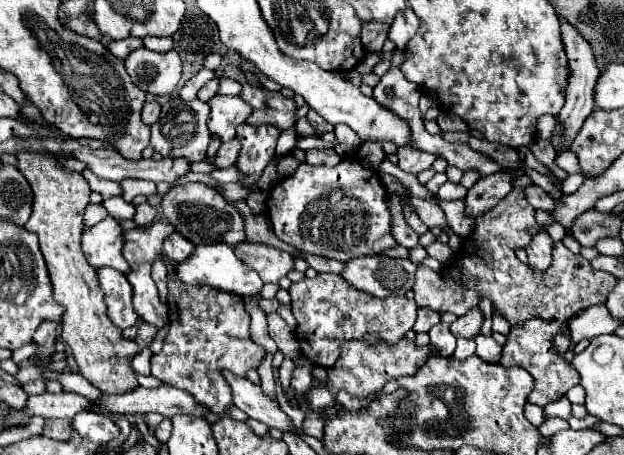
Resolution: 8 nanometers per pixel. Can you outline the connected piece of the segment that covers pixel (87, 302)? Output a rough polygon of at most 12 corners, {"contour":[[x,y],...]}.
{"contour":[[20,151],[62,339],[102,393],[136,377],[134,341],[106,317],[80,249],[90,187]]}

